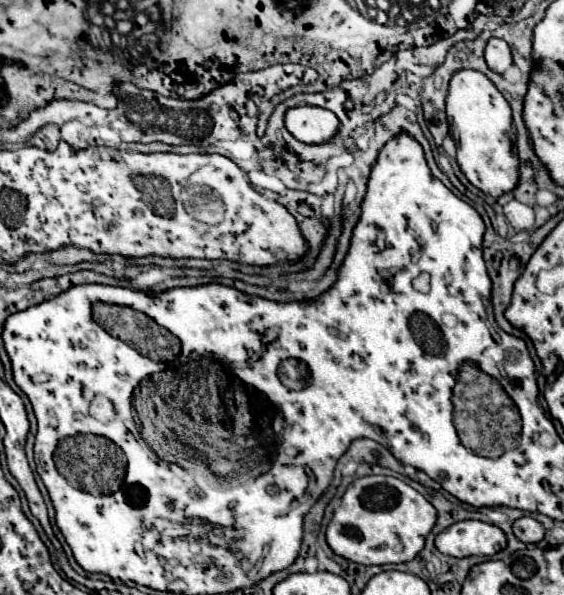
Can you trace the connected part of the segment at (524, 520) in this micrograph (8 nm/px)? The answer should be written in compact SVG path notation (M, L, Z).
M525 515L513 523L513 535L523 543L539 543L545 535L545 527L533 517Z

